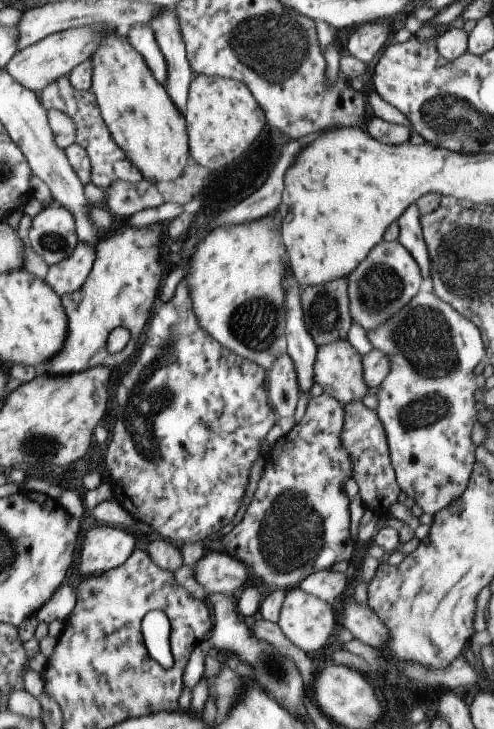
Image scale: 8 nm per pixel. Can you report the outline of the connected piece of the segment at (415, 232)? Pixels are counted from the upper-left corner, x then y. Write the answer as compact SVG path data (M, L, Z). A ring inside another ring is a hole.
M415 204L411 205L397 221L399 238L397 241L410 252L420 268L423 280L431 278L431 261L427 245L425 244L419 220L419 210Z

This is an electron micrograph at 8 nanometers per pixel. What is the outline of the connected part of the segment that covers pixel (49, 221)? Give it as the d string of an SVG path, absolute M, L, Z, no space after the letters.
M61 205L42 209L30 228L30 247L50 267L63 262L77 248L72 214Z

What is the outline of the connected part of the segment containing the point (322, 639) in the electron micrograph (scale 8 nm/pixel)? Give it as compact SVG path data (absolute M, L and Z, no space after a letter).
M300 586L293 587L285 594L285 600L279 615L278 625L292 645L300 648L305 654L322 648L339 627L333 607L307 594Z

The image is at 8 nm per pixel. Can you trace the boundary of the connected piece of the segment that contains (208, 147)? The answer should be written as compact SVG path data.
M201 73L192 80L183 118L186 120L189 156L208 171L235 162L260 136L266 124L264 112L246 84Z

